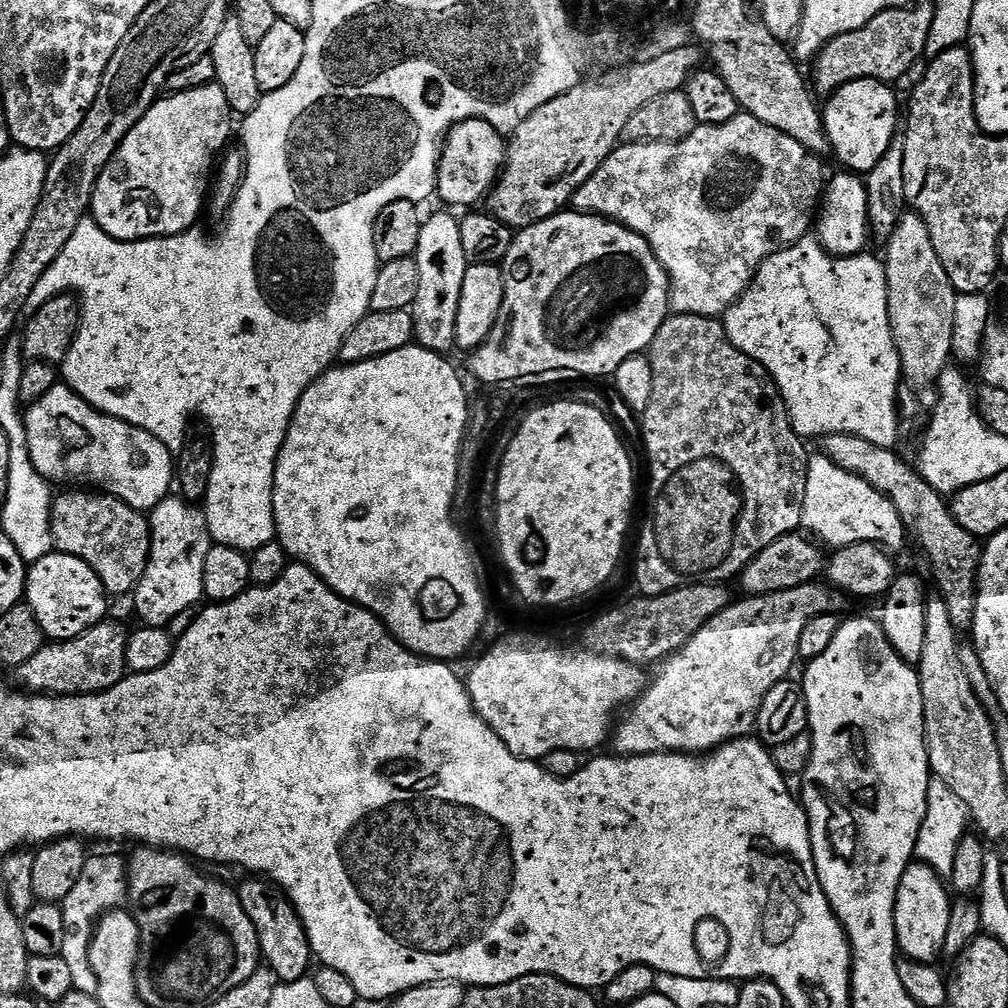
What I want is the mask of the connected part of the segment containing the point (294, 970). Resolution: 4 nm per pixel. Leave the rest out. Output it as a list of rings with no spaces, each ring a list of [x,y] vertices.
[[[249,877],[238,891],[241,896],[242,909],[248,912],[259,932],[258,943],[267,967],[275,973],[281,983],[300,981],[307,977],[310,958],[313,951],[308,941],[307,929],[299,918],[290,898],[275,881],[265,877]]]

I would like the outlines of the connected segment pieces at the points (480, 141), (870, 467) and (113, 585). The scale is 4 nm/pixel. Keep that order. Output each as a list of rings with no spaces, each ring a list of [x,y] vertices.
[[[476,117],[456,124],[448,133],[441,151],[441,169],[448,179],[448,200],[454,206],[470,206],[491,193],[507,163],[507,139],[501,129]]]
[[[845,432],[829,433],[822,443],[827,458],[838,467],[863,477],[874,489],[888,497],[906,526],[911,526],[911,529],[913,526],[938,570],[941,582],[939,593],[947,602],[951,624],[959,633],[969,633],[975,622],[977,579],[984,549],[979,539],[957,523],[955,513],[949,505],[946,506],[943,495],[933,490],[913,465],[908,466],[891,449],[878,447],[869,440]]]
[[[80,491],[84,492],[68,492],[65,496],[55,497],[52,506],[55,547],[87,560],[109,593],[131,593],[143,579],[150,558],[149,517],[108,493]]]

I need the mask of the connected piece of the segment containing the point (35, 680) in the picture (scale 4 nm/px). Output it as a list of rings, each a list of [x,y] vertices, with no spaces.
[[[113,618],[87,628],[83,634],[73,640],[57,640],[45,643],[26,663],[19,665],[20,680],[25,689],[36,694],[91,694],[105,692],[119,680],[123,680],[128,667],[129,629],[124,629]]]

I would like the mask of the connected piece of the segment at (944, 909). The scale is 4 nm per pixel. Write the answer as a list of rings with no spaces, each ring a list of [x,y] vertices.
[[[912,862],[901,878],[895,909],[897,946],[909,961],[928,966],[936,955],[939,957],[944,951],[952,904],[943,883],[945,881],[935,869],[923,862]]]

